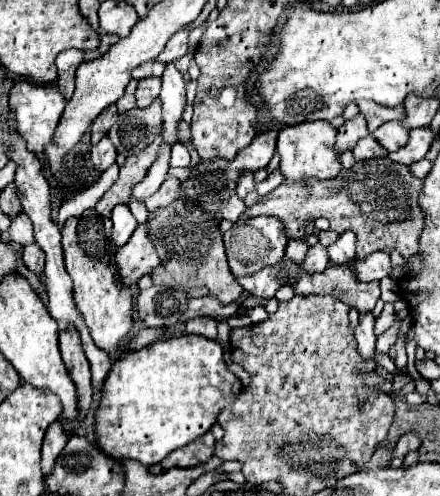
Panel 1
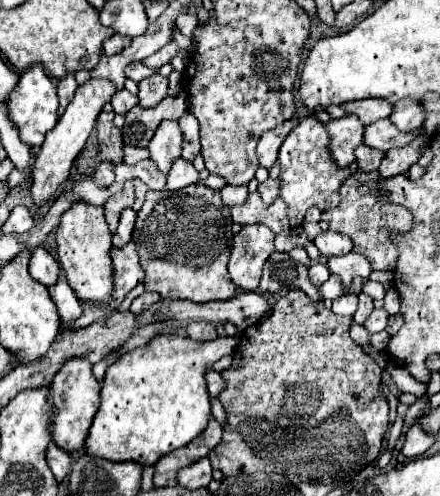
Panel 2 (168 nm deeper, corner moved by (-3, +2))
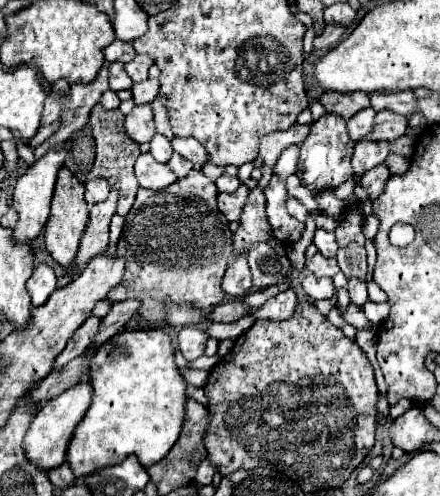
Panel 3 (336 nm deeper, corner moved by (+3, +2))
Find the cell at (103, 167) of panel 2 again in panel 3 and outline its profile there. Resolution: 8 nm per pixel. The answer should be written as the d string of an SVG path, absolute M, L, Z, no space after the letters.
M93 179L85 183L85 201L87 205L95 205L105 201L109 195L109 183L105 179Z

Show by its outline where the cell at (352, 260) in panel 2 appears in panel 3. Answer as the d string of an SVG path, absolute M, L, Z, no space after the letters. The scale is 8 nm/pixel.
M315 253L315 257L305 261L305 269L313 273L315 277L335 277L339 273L337 259L325 259L321 253Z

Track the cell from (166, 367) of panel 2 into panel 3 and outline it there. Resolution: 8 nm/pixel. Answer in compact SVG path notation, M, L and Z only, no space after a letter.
M161 329L117 333L93 355L89 377L93 401L73 431L65 457L75 477L117 465L127 455L137 455L145 467L161 461L181 433L187 399L169 335Z

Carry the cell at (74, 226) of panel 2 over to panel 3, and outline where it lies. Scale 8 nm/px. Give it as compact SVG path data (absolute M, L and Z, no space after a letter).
M61 167L59 175L57 175L57 183L55 183L51 215L49 215L47 225L45 225L45 245L47 245L47 251L51 253L51 257L59 265L69 267L73 263L73 259L77 255L77 249L79 249L81 233L83 233L87 221L89 221L89 207L87 207L87 203L83 199L83 183L79 183L77 177L67 167Z

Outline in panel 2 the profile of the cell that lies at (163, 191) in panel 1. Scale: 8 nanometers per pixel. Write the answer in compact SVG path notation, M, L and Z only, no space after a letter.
M179 157L179 159L173 163L173 167L171 167L169 175L167 175L167 185L165 185L165 189L177 191L177 189L183 189L183 187L187 187L187 185L191 185L191 183L197 183L197 179L199 179L199 173L197 173L197 169L193 167L193 163L189 163L189 161L185 161L185 159Z

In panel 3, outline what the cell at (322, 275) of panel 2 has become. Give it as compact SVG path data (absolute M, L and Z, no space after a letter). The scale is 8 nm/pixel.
M307 275L303 279L303 289L311 299L331 299L335 295L335 287L331 279L317 279L313 275Z

